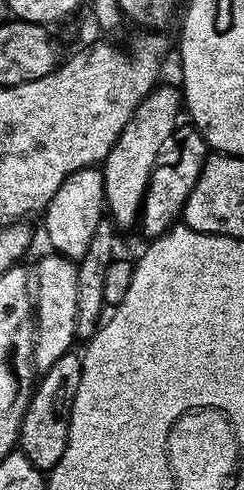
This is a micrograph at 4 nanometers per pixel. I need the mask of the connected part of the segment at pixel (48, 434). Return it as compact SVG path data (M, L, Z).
M70 352L59 356L59 360L55 360L55 364L51 364L51 368L44 371L36 383L33 397L29 399L29 407L25 409L21 421L19 450L39 471L51 471L55 468L55 464L59 464L59 460L63 460L63 448L67 448L73 397L75 392L79 392L80 379L80 357Z

